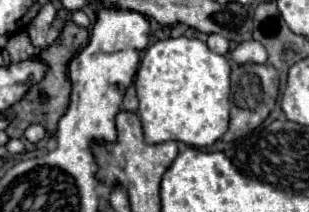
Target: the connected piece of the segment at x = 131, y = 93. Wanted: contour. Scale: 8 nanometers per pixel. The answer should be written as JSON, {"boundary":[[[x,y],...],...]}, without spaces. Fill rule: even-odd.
{"boundary":[[[130,86],[130,88],[126,90],[122,108],[128,110],[128,112],[136,112],[136,110],[138,110],[138,98],[136,98],[136,90],[134,90],[134,86]]]}

